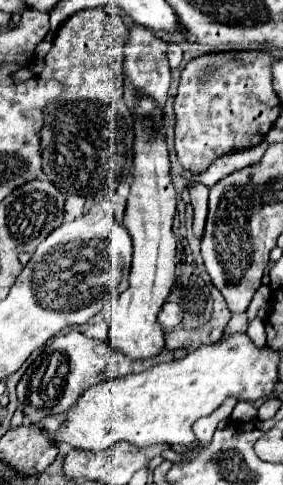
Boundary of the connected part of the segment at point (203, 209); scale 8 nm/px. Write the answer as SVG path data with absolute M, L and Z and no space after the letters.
M189 184L189 194L191 194L191 204L195 208L195 222L193 222L193 232L201 238L203 234L203 226L205 226L205 218L207 218L207 196L209 196L209 188L203 184Z

